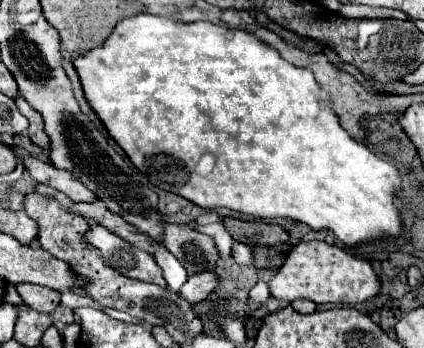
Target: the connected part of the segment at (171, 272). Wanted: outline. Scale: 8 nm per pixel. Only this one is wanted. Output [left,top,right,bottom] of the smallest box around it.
[151,240,187,292]

